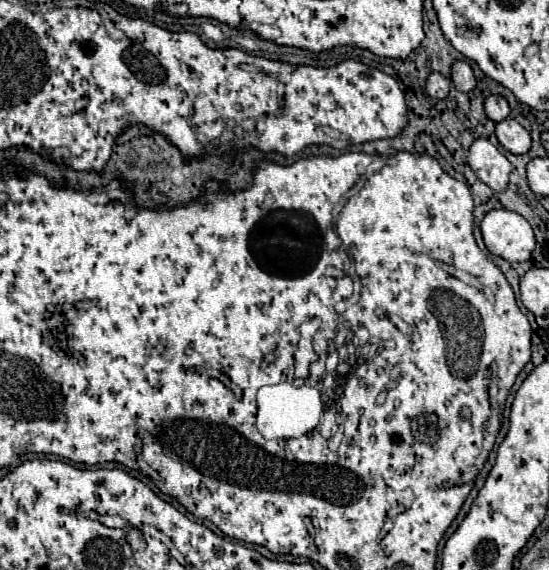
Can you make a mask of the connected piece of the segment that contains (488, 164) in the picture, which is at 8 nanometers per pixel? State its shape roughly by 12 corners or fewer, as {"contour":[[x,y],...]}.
{"contour":[[477,138],[467,164],[491,190],[509,184],[511,162]]}

